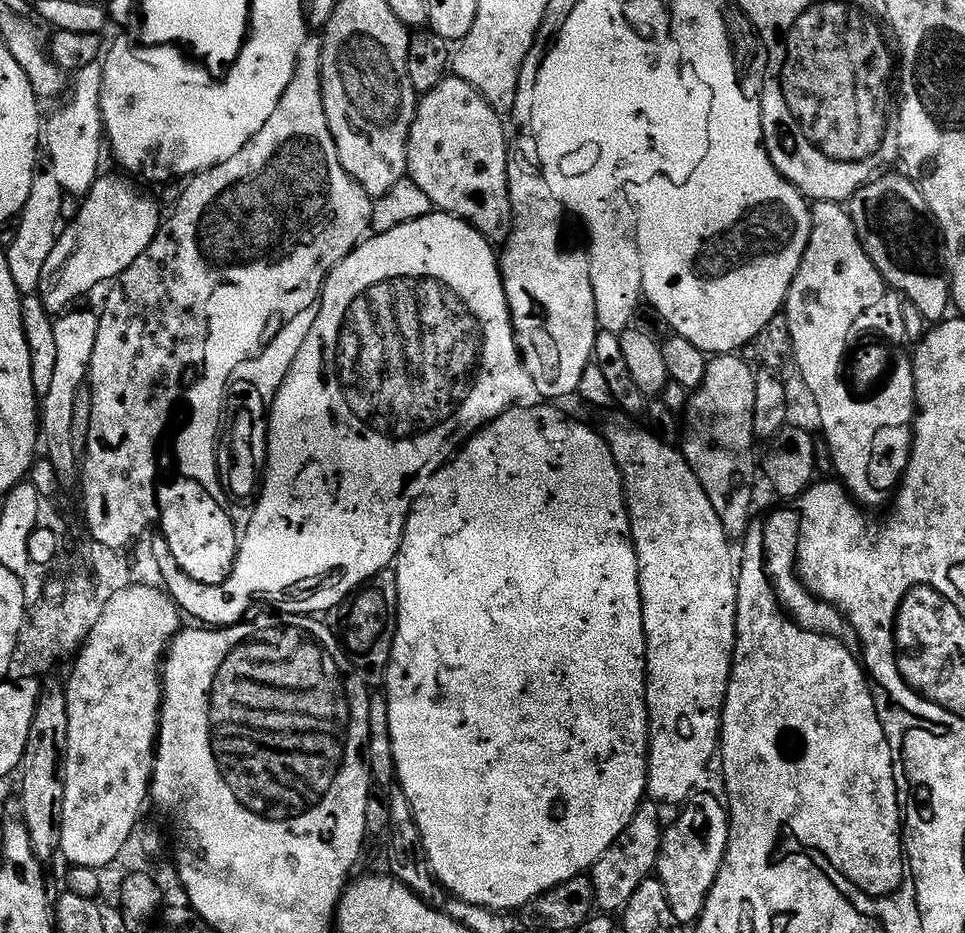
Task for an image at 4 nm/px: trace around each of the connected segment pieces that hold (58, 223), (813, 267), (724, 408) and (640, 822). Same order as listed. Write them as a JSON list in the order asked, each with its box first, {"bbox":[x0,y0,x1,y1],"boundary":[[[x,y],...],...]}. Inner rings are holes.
[{"bbox":[7,170,66,295],"boundary":[[[46,170],[37,173],[32,183],[30,198],[19,217],[18,232],[12,246],[7,249],[11,274],[21,295],[35,294],[39,291],[42,274],[53,248],[59,240],[62,228],[62,202],[66,195],[53,171]]]},{"bbox":[786,201,914,503],"boundary":[[[819,201],[812,208],[808,249],[786,301],[792,360],[820,411],[819,427],[824,430],[823,439],[828,441],[835,475],[851,495],[872,503],[890,498],[901,487],[914,445],[914,410],[908,407],[907,396],[904,400],[872,400],[872,404],[857,404],[853,403],[840,380],[850,324],[863,308],[878,300],[883,279],[864,248],[851,211],[840,202]]]},{"bbox":[682,354,757,538],"boundary":[[[720,354],[707,365],[704,380],[690,396],[690,407],[686,412],[688,441],[682,445],[688,465],[696,471],[724,531],[732,538],[745,535],[744,508],[748,508],[748,500],[754,494],[752,479],[756,476],[752,438],[757,373],[752,372],[742,357],[740,354]]]},{"bbox":[590,802,661,914],"boundary":[[[645,802],[616,845],[590,870],[595,907],[604,914],[616,914],[626,907],[634,890],[657,871],[661,847],[660,812],[651,802]]]}]

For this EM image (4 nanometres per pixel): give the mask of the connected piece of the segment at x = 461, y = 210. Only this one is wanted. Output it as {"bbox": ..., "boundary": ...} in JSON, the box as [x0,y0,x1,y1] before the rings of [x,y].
{"bbox":[408,78,513,242],"boundary":[[[445,78],[440,81],[437,88],[431,88],[430,91],[423,93],[419,97],[416,121],[413,123],[411,134],[408,135],[408,176],[412,183],[416,184],[431,198],[433,205],[439,211],[450,212],[454,216],[459,216],[461,220],[471,222],[484,233],[489,241],[497,242],[496,240],[500,240],[500,242],[504,242],[512,235],[513,228],[512,206],[509,194],[510,182],[508,182],[510,181],[510,174],[504,170],[504,151],[510,148],[510,140],[501,139],[501,133],[506,129],[506,126],[497,124],[496,117],[485,107],[484,100],[480,100],[480,96],[476,96],[476,92],[472,92],[473,88],[474,85],[467,84],[465,80]]]}

